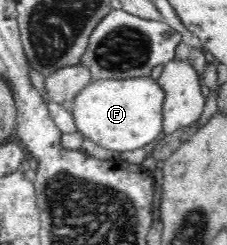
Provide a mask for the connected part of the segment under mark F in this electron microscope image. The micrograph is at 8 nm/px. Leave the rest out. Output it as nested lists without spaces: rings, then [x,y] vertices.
[[[150,75],[118,80],[93,79],[71,102],[70,111],[83,137],[92,139],[100,147],[122,153],[148,145],[163,131],[165,100],[163,89]]]

